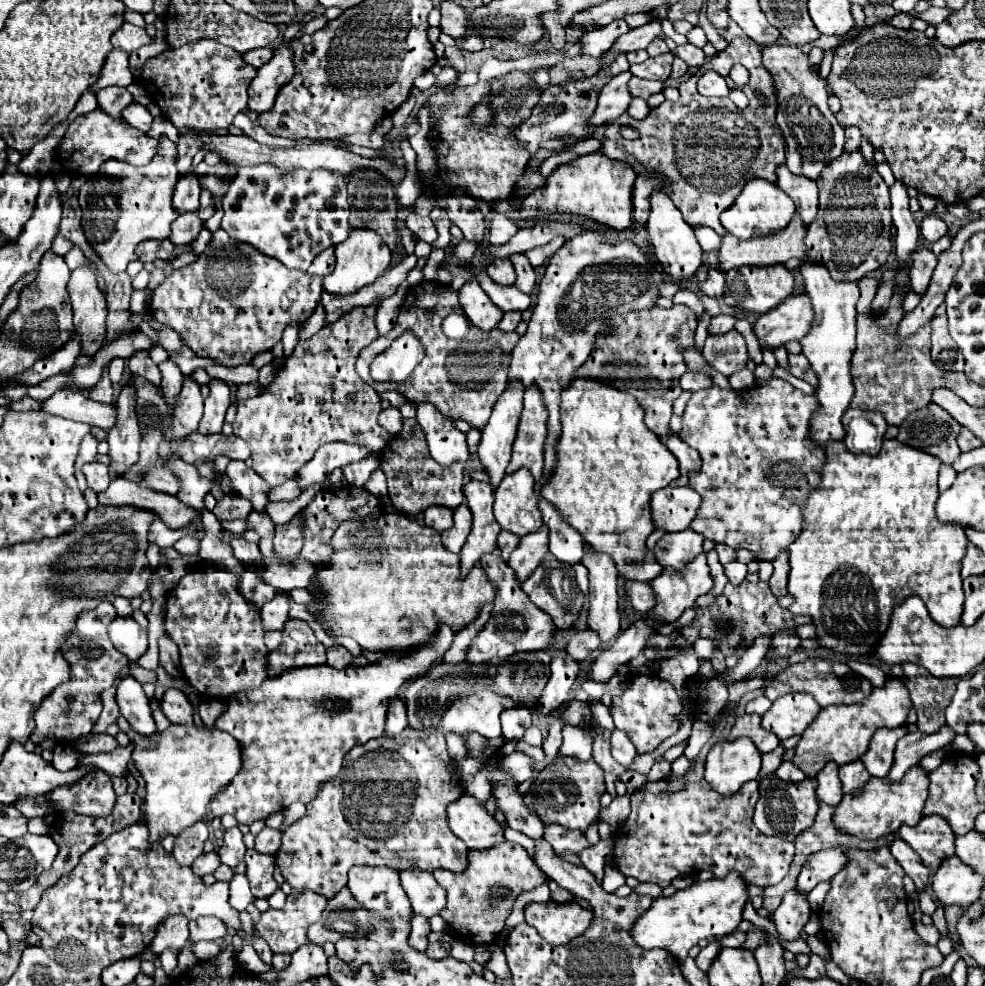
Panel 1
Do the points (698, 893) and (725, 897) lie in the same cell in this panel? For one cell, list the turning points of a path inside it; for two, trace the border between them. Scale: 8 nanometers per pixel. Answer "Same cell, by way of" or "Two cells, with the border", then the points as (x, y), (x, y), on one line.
Same cell, by way of (713, 891)

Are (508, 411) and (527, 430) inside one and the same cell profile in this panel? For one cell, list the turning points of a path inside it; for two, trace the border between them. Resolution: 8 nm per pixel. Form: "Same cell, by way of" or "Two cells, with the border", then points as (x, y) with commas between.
Two cells, with the border (507, 474), (506, 469), (510, 464), (513, 444), (517, 435), (517, 428), (519, 425), (521, 412), (523, 411), (523, 396), (525, 390)

